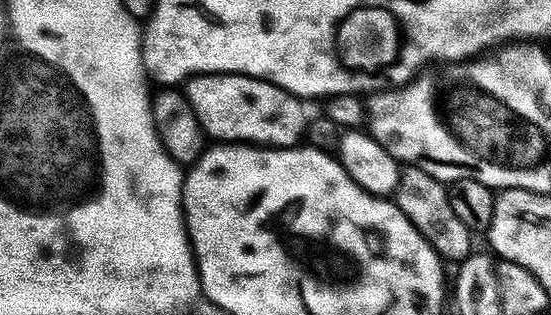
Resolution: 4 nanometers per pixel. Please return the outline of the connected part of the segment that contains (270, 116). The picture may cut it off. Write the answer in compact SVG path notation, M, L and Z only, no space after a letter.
M202 72L184 81L183 99L193 111L198 128L213 142L291 148L304 137L307 127L302 97L292 96L270 80L261 80L257 76L241 76L238 72Z

